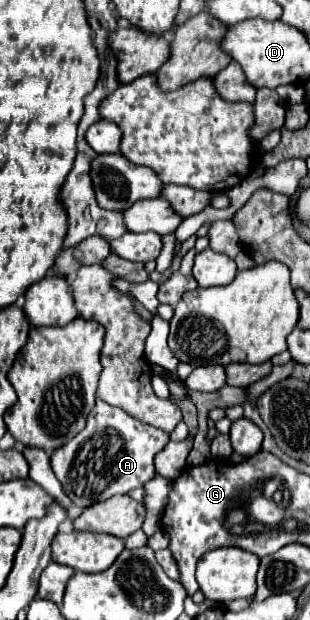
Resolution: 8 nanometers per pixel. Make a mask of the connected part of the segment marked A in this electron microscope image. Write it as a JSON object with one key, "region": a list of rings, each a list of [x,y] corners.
{"region":[[[96,399],[86,427],[72,441],[52,453],[50,465],[70,501],[78,509],[86,509],[98,501],[124,495],[130,489],[142,487],[146,481],[150,481],[156,475],[154,457],[164,449],[166,443],[168,433],[162,429],[154,429],[152,425],[134,419],[122,409]]]}

